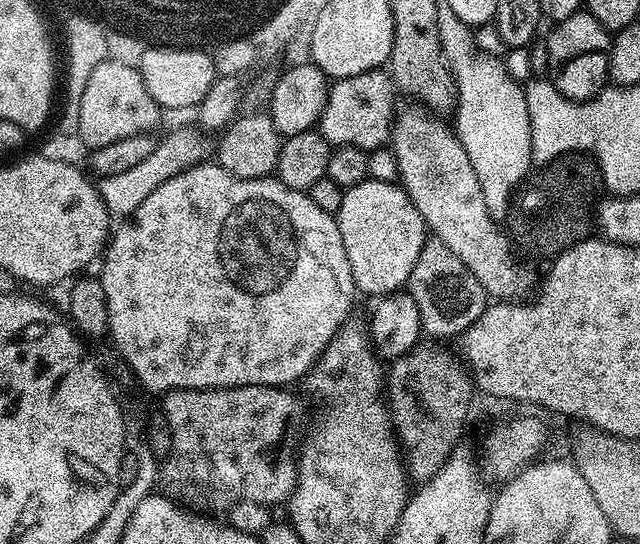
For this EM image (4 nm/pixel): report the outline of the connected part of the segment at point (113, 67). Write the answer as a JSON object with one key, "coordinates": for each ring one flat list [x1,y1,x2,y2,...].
{"coordinates":[[108,58,92,70,91,78,87,81,79,111,78,130,86,147,94,150,131,135,152,133,153,127,160,122,161,115,163,115,163,109,155,102,155,98,151,98,151,94,147,94,147,86,143,82,140,71,132,63,124,64]]}

